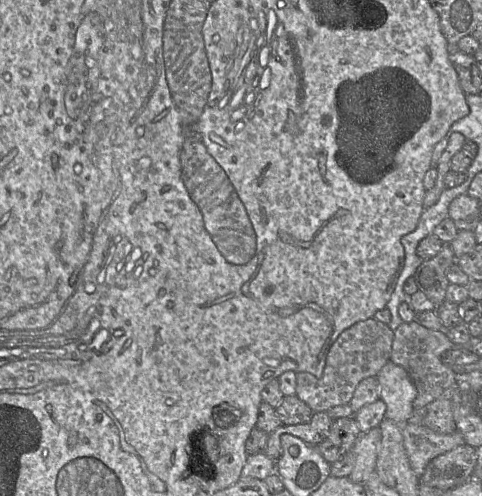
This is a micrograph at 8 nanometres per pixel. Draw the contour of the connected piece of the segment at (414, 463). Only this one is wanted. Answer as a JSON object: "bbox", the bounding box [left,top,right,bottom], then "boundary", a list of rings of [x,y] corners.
{"bbox":[402,423,466,478],"boundary":[[[411,423],[402,425],[404,447],[414,473],[420,478],[428,463],[458,446],[466,444],[461,433],[438,434],[431,429]]]}

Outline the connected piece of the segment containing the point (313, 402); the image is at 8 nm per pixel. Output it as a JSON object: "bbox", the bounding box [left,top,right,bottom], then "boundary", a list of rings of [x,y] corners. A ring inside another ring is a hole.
{"bbox":[296,317,394,413],"boundary":[[[374,317],[355,323],[345,329],[329,348],[320,378],[308,372],[296,373],[296,395],[314,413],[350,404],[358,384],[365,378],[377,377],[383,366],[390,361],[393,338],[394,331],[388,324]]]}

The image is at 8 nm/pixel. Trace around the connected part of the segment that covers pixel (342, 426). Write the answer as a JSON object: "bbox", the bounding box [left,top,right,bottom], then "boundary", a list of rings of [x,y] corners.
{"bbox":[317,416,360,464],"boundary":[[[354,416],[338,418],[332,422],[329,434],[317,449],[323,458],[332,464],[351,451],[360,434]]]}

